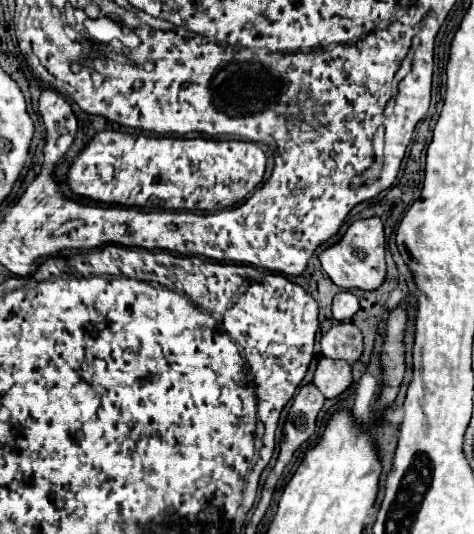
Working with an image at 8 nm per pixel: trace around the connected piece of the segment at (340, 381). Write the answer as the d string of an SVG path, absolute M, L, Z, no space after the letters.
M322 357L314 373L314 385L326 399L334 399L352 385L352 367L346 361Z

